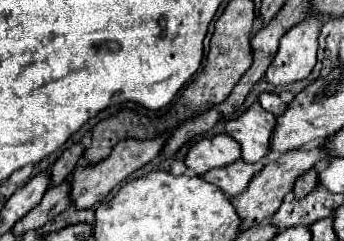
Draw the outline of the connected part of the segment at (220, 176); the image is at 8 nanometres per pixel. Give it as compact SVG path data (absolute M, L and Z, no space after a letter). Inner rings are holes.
M233 161L219 169L209 169L205 175L201 175L205 181L215 183L227 197L235 197L241 193L251 177L263 169L263 163L245 163L245 161Z

